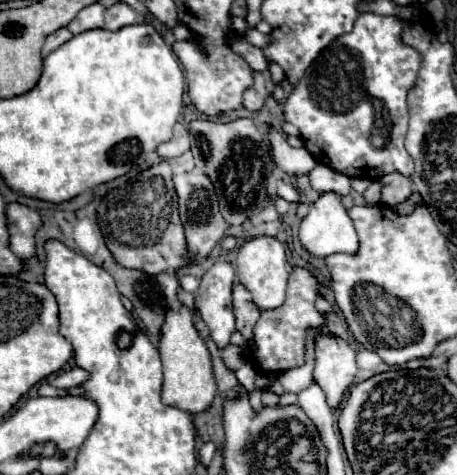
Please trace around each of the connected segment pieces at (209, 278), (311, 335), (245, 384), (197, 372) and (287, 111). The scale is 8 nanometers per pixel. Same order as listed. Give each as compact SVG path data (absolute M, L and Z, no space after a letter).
M216 262L204 276L194 298L194 310L210 328L210 338L222 350L228 346L234 328L232 284L236 280L230 262Z
M308 330L308 360L304 366L300 368L292 368L286 370L284 374L280 374L280 384L284 388L284 392L302 392L312 384L312 370L314 370L314 348L312 348L312 340L318 336L316 330Z
M244 364L244 366L238 368L234 374L236 374L236 378L238 378L240 388L250 396L250 394L256 390L256 384L254 384L254 380L256 380L256 370L254 370L252 366Z
M180 306L180 310L168 310L164 324L160 328L160 358L164 366L164 386L162 400L168 406L176 406L184 412L202 412L212 404L212 398L218 392L214 374L212 374L212 358L210 352L196 330L194 312L188 306Z
M364 12L354 22L352 32L336 38L306 70L306 76L296 84L284 102L284 118L300 130L308 152L318 164L330 166L350 178L378 180L388 172L410 176L414 162L404 148L408 130L408 92L414 88L422 56L402 40L404 22L398 16L378 16Z

